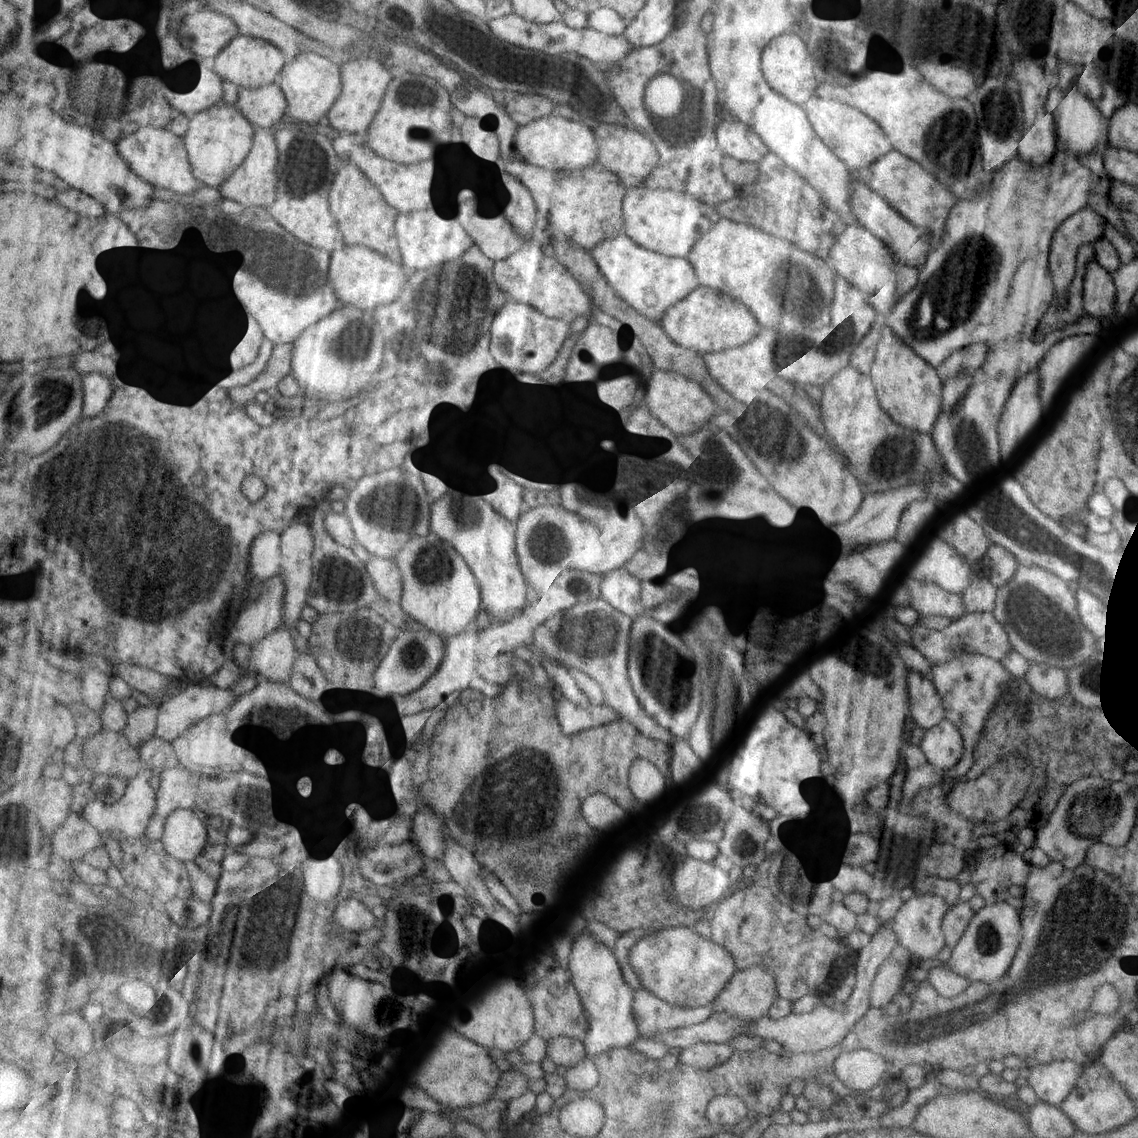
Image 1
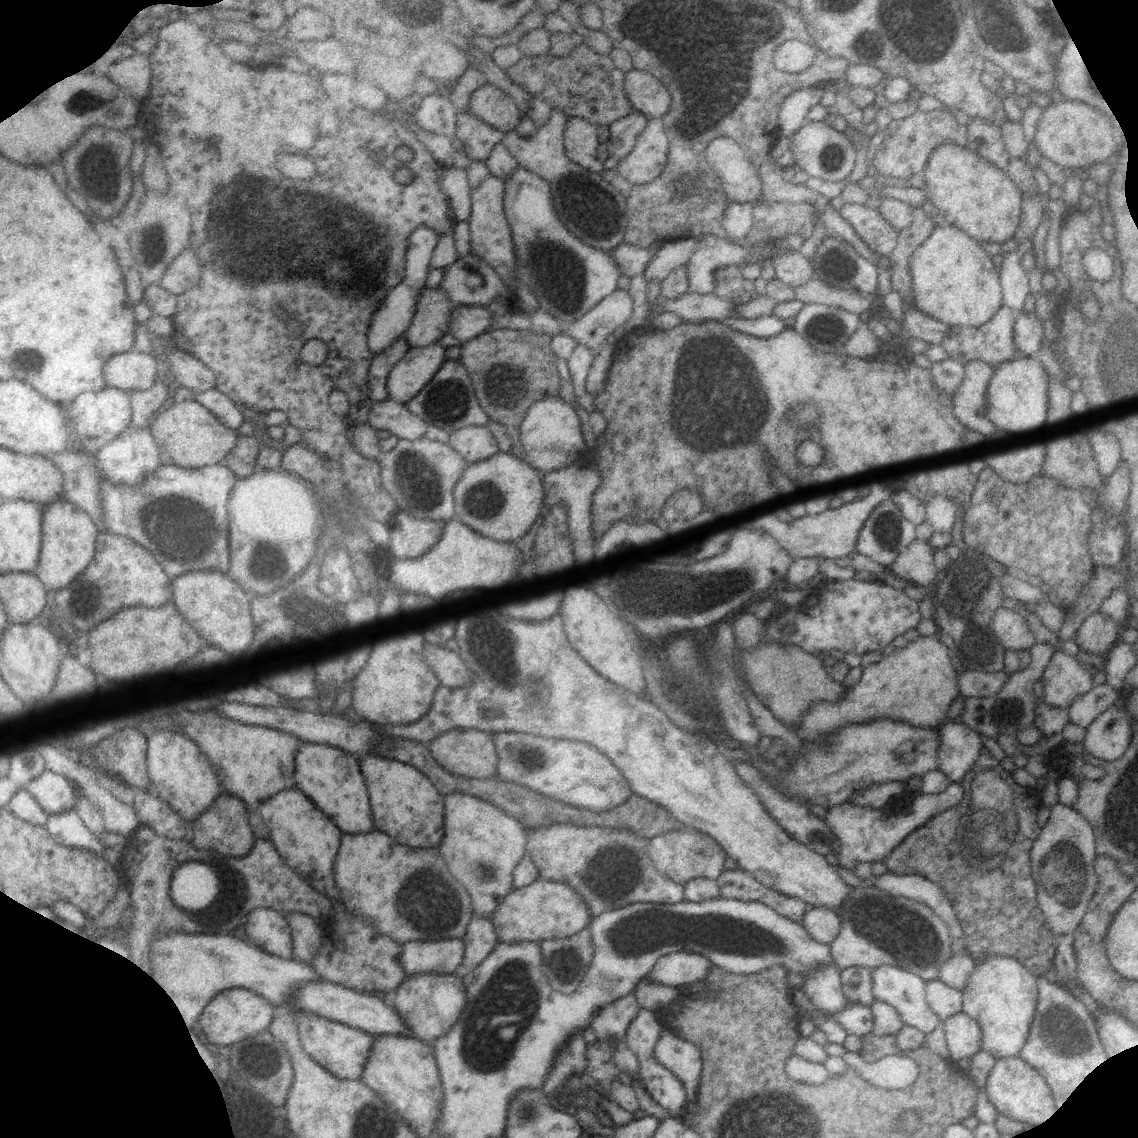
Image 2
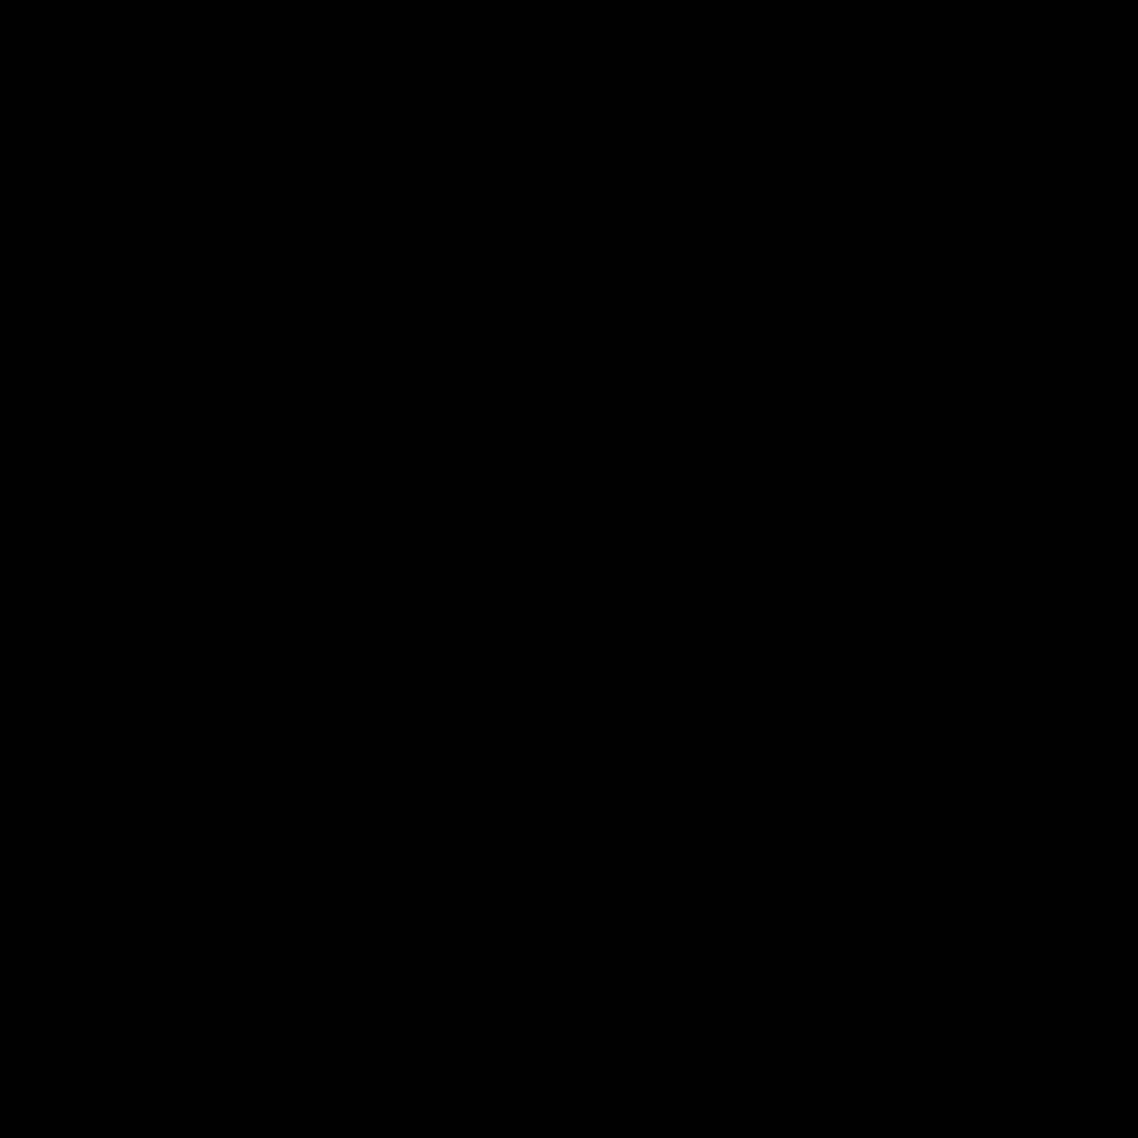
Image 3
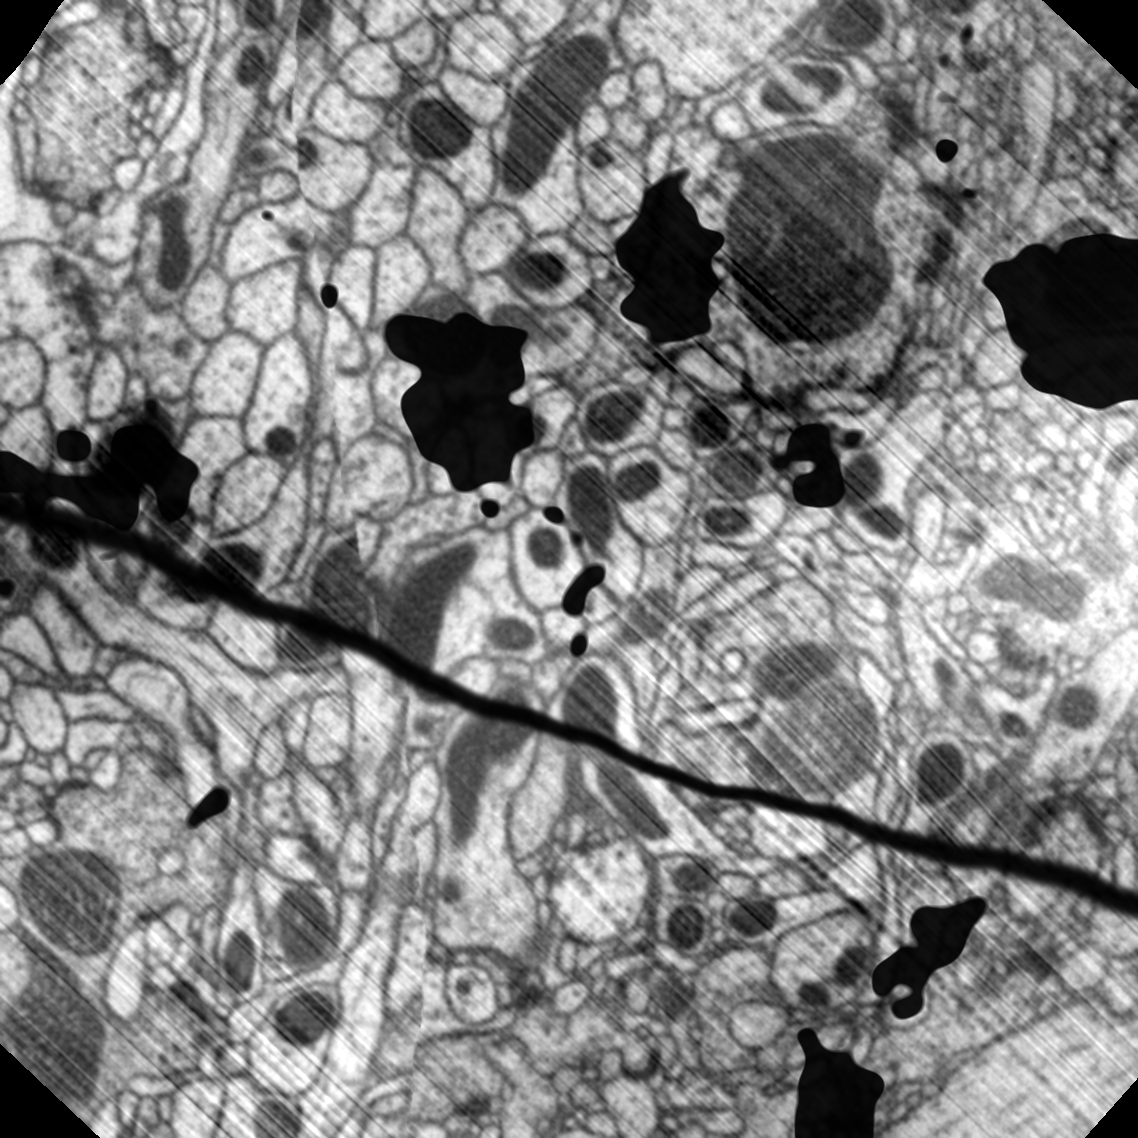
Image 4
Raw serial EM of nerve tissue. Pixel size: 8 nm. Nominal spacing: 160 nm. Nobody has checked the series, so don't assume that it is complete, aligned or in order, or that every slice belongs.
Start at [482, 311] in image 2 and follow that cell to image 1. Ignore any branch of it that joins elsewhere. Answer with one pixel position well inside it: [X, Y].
[309, 680]

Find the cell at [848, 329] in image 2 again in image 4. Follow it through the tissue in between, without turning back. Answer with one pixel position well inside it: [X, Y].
[855, 804]

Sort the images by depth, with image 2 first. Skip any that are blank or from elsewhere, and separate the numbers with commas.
2, 1, 4

